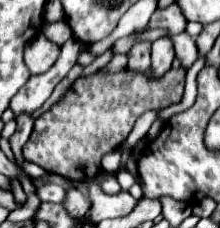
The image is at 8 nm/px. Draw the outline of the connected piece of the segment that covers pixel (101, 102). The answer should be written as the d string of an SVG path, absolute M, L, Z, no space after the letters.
M130 67L118 71L118 73L106 73L104 69L98 69L96 73L90 73L86 77L78 77L72 87L46 111L42 113L36 123L34 123L34 131L28 139L28 143L24 145L24 159L32 161L36 165L40 165L42 169L46 169L48 173L56 173L62 175L70 181L90 181L94 179L102 167L100 167L100 159L102 155L118 149L120 145L124 145L126 137L130 135L136 119L148 111L148 109L164 109L172 103L178 103L184 91L184 69L170 69L168 73L164 73L162 77L152 77L146 71L134 71Z

